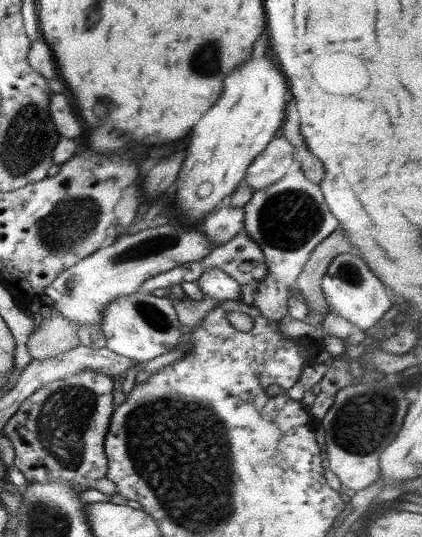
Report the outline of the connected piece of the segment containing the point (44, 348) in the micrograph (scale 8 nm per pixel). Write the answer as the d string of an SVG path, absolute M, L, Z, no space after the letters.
M52 307L52 316L43 320L40 328L30 335L27 349L32 359L54 358L74 349L80 340L77 326L70 323L57 309Z

